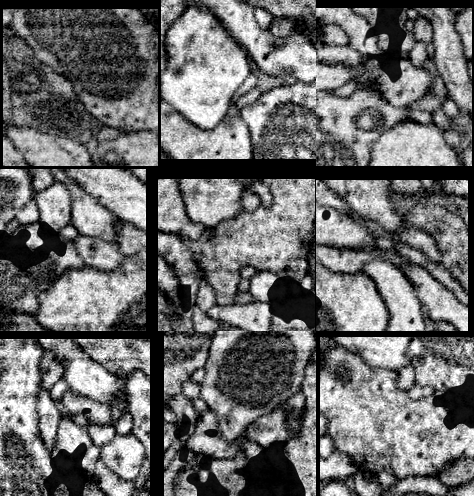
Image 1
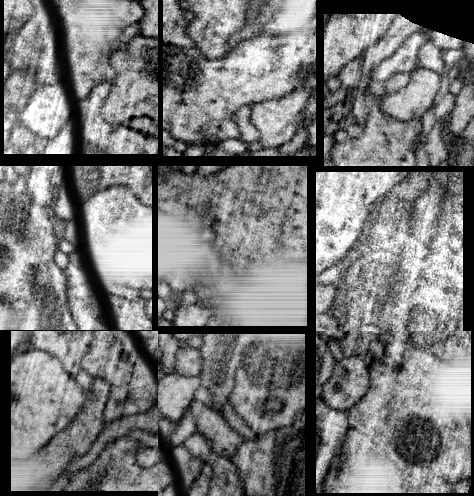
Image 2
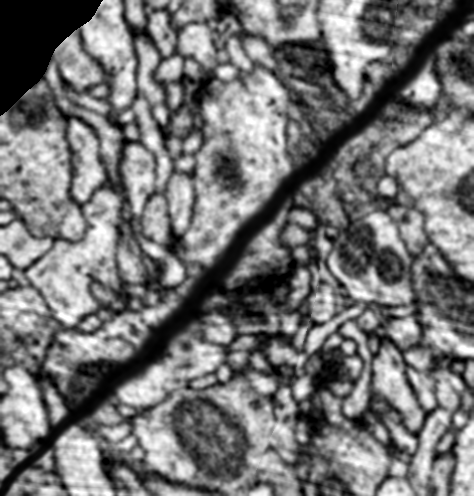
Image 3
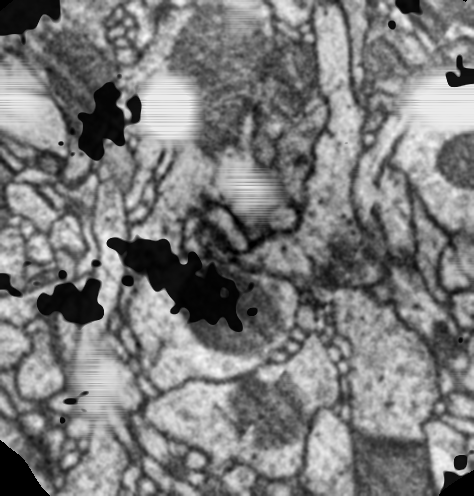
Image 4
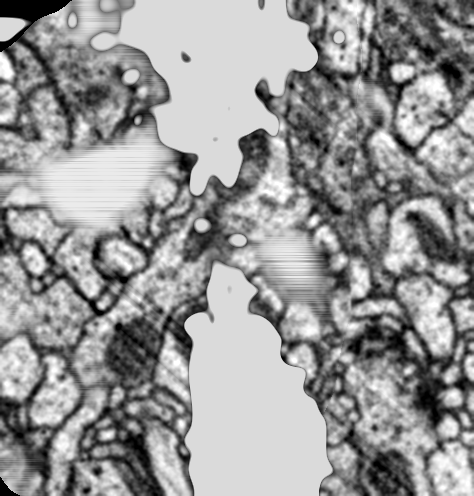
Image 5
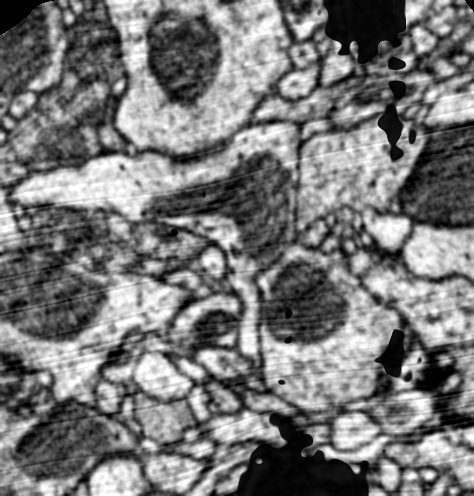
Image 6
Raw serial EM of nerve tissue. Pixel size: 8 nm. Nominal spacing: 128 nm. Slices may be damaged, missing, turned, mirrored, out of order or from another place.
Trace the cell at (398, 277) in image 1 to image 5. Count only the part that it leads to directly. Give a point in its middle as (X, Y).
(425, 102)

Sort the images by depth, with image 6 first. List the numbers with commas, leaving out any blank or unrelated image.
6, 4, 1, 5, 3, 2

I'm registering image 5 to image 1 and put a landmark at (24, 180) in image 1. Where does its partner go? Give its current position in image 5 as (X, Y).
(473, 354)

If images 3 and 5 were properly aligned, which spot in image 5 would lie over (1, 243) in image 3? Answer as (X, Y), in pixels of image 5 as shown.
(30, 222)

